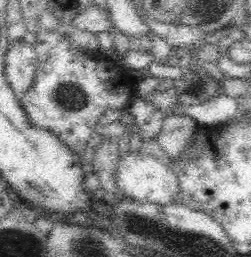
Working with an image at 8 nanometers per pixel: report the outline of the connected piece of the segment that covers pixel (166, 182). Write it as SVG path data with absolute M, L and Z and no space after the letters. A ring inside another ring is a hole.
M141 151L119 155L114 172L118 190L140 201L168 204L176 200L178 179L167 166Z

